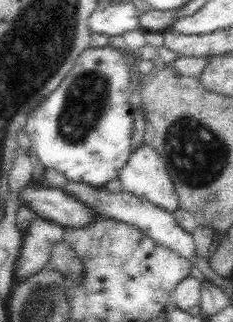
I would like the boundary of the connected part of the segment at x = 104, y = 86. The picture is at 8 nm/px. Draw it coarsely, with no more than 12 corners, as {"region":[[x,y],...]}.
{"region":[[84,50],[27,118],[33,157],[105,186],[131,153],[125,55]]}

